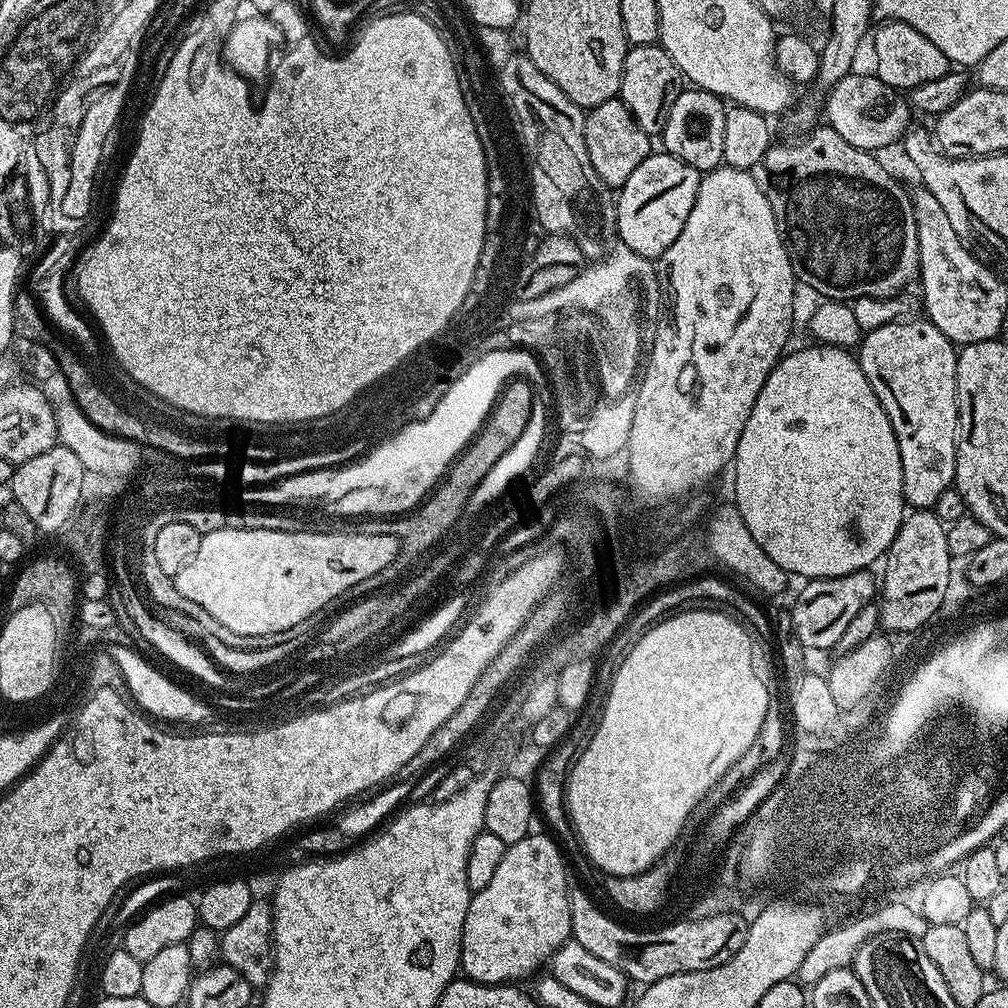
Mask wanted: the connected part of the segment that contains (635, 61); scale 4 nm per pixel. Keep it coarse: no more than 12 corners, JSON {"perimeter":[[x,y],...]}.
{"perimeter":[[659,43],[633,44],[618,98],[649,138],[681,90]]}

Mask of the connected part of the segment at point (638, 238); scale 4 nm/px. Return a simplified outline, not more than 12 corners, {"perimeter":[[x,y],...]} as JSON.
{"perimeter":[[653,151],[618,189],[619,243],[663,257],[702,173]]}

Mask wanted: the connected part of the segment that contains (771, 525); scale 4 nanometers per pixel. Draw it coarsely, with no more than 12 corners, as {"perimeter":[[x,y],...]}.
{"perimeter":[[859,359],[777,360],[734,457],[793,577],[873,567],[906,515]]}

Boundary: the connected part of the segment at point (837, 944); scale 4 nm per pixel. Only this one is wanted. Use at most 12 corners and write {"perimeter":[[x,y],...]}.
{"perimeter":[[896,900],[829,927],[802,958],[811,986],[849,967],[878,934],[923,936],[928,920]]}

